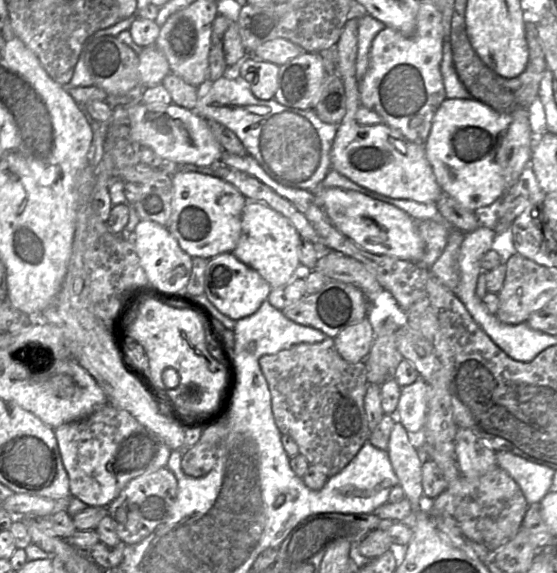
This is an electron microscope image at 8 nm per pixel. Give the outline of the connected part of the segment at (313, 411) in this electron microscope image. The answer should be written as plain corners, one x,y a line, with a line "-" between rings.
334,338
320,343
301,343
274,355
260,358
259,365
268,382
272,412
281,434
289,435
310,464
323,465
334,476
344,469
369,441
372,431
364,407
368,380
365,361
350,363
336,350

